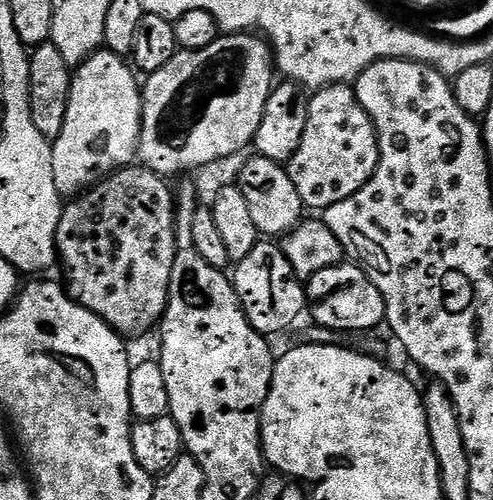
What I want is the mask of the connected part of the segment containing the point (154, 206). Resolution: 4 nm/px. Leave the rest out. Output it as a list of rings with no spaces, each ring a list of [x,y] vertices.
[[[143,165],[123,167],[121,171],[115,171],[107,179],[100,180],[95,187],[89,187],[83,195],[75,196],[65,206],[62,217],[58,221],[58,233],[56,234],[56,254],[59,266],[64,266],[64,275],[68,278],[66,290],[72,296],[72,300],[81,303],[90,313],[94,313],[102,321],[106,321],[121,336],[144,335],[148,330],[155,328],[164,317],[164,310],[168,304],[168,290],[170,289],[170,273],[174,273],[174,257],[176,256],[176,203],[174,191],[167,187],[165,176],[156,174],[150,168]]]

